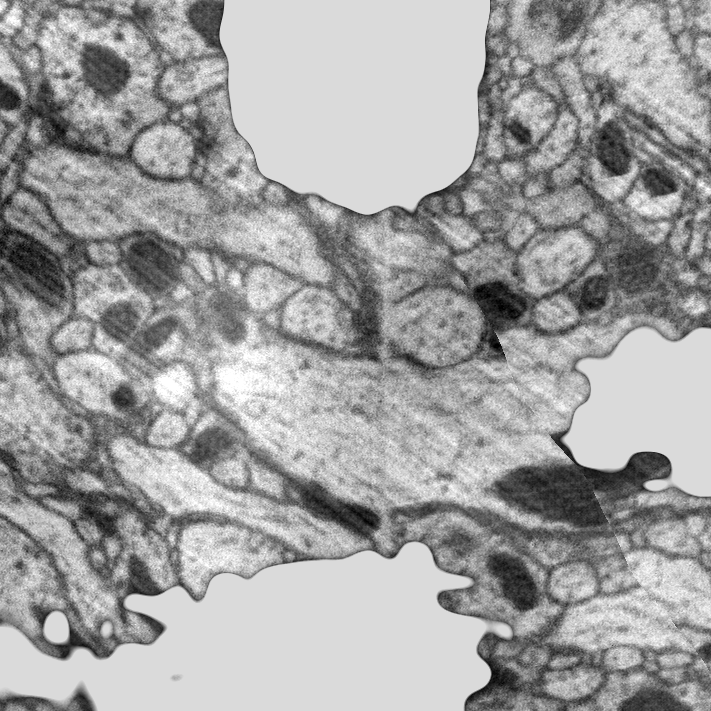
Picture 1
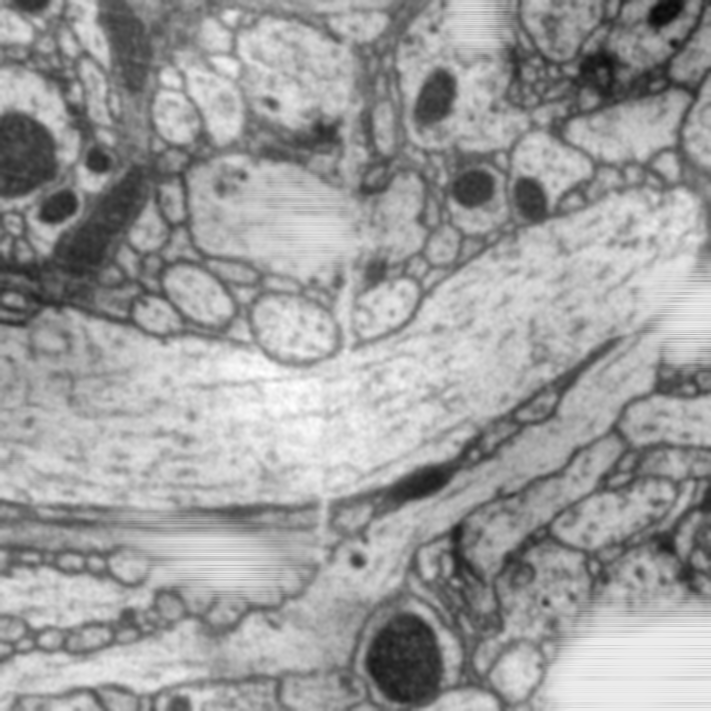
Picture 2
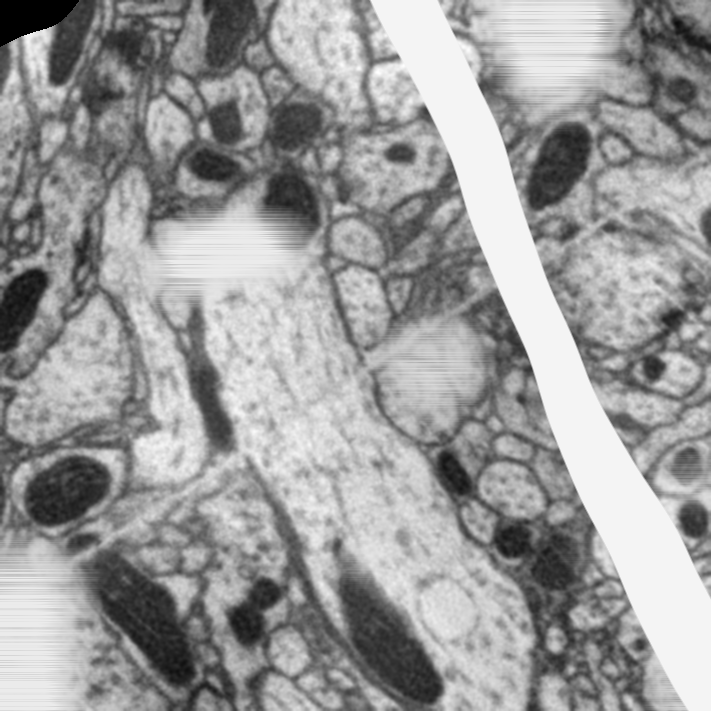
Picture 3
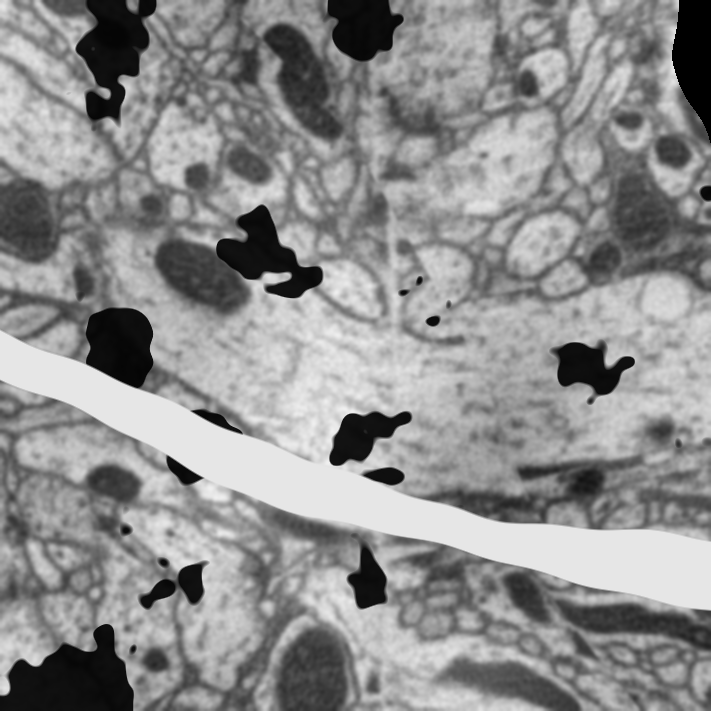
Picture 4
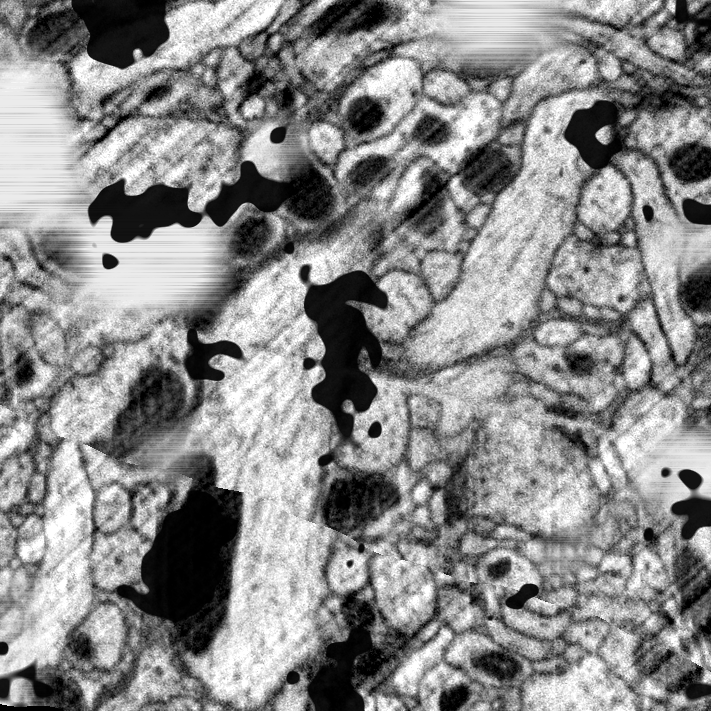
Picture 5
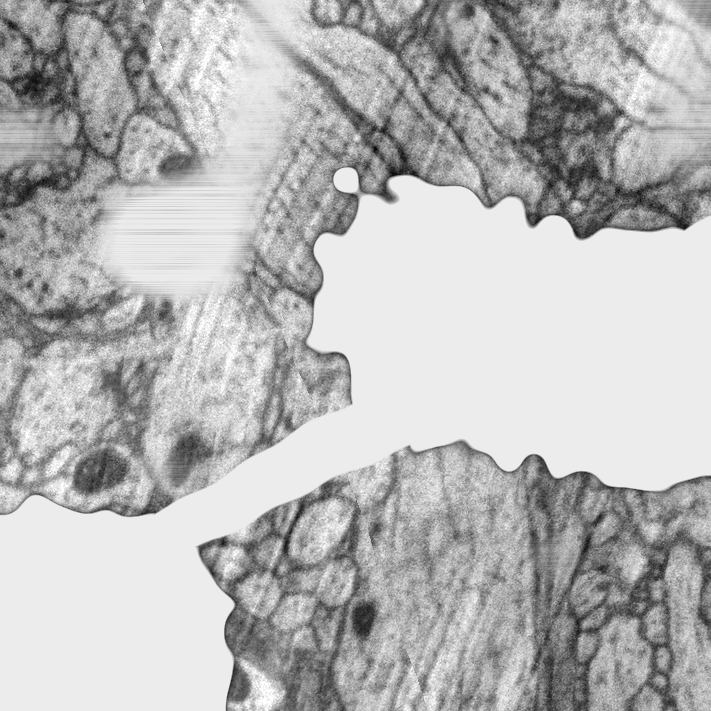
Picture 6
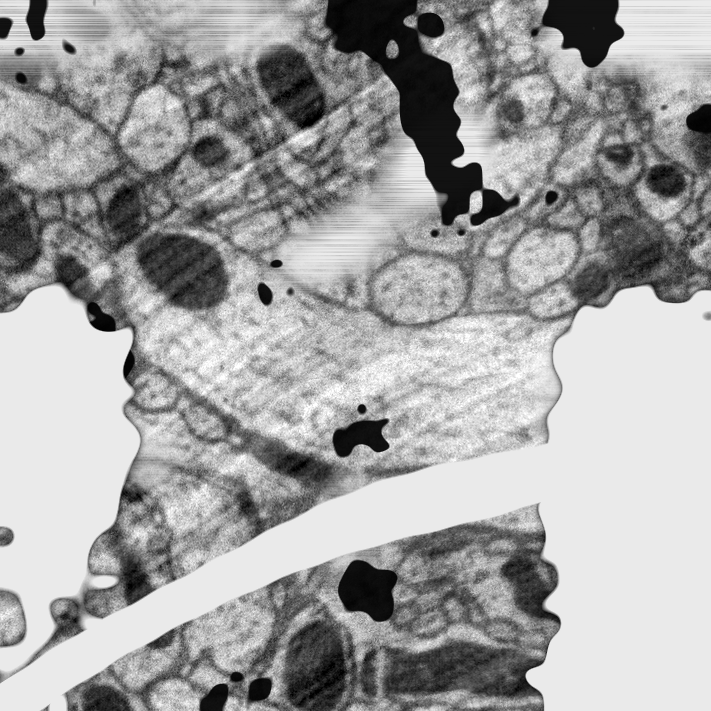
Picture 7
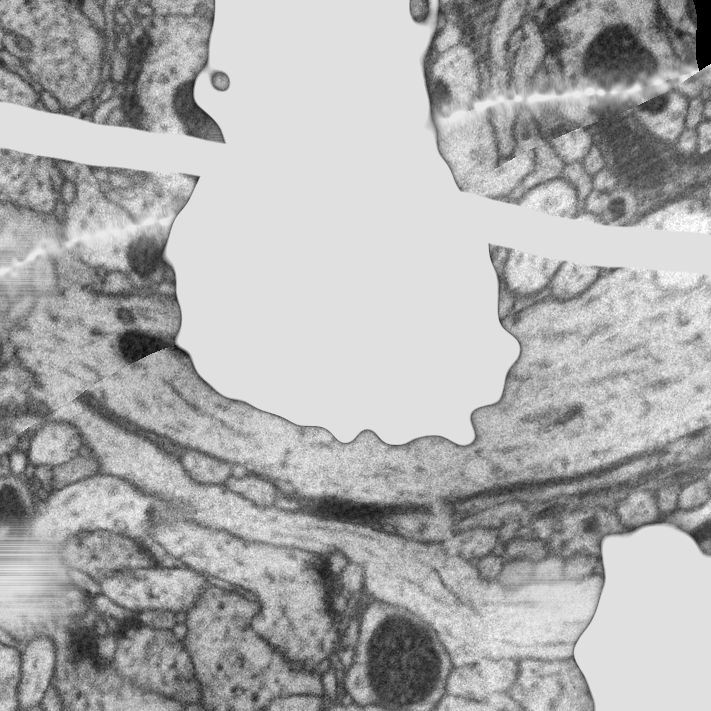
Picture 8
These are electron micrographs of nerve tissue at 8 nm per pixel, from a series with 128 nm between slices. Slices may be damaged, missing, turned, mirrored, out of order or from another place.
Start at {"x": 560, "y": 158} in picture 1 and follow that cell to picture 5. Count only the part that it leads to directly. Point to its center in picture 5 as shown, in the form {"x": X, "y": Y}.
{"x": 514, "y": 618}

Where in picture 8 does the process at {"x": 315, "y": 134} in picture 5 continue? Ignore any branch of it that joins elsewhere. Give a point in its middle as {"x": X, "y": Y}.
{"x": 205, "y": 469}

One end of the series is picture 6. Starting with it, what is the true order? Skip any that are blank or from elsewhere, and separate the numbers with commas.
6, 2, 8, 4, 7, 3, 1, 5

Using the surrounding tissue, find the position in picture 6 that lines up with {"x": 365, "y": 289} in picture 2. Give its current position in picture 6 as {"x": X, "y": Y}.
{"x": 266, "y": 313}

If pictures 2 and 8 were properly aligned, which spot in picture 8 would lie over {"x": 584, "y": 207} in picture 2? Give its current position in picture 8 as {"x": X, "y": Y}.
{"x": 99, "y": 285}

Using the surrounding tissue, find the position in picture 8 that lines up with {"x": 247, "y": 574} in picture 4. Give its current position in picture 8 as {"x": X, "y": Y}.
{"x": 317, "y": 572}

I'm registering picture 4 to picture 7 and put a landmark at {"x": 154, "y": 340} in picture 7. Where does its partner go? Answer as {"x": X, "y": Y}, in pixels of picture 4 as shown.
{"x": 180, "y": 350}

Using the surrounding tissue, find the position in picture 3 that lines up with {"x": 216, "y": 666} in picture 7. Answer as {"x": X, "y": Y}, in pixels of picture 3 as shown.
{"x": 6, "y": 404}

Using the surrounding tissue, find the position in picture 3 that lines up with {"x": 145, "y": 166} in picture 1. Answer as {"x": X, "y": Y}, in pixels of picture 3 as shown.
{"x": 376, "y": 73}

